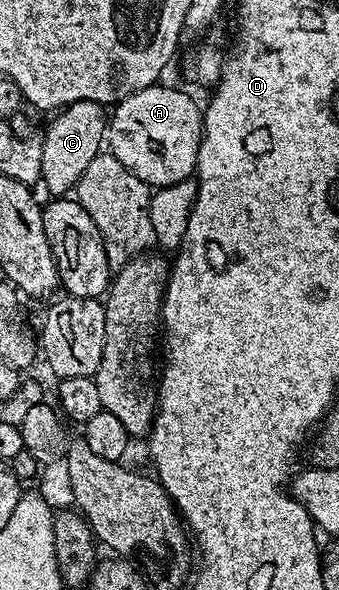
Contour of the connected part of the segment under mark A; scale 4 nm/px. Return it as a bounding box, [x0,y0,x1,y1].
[109,84,203,188]

